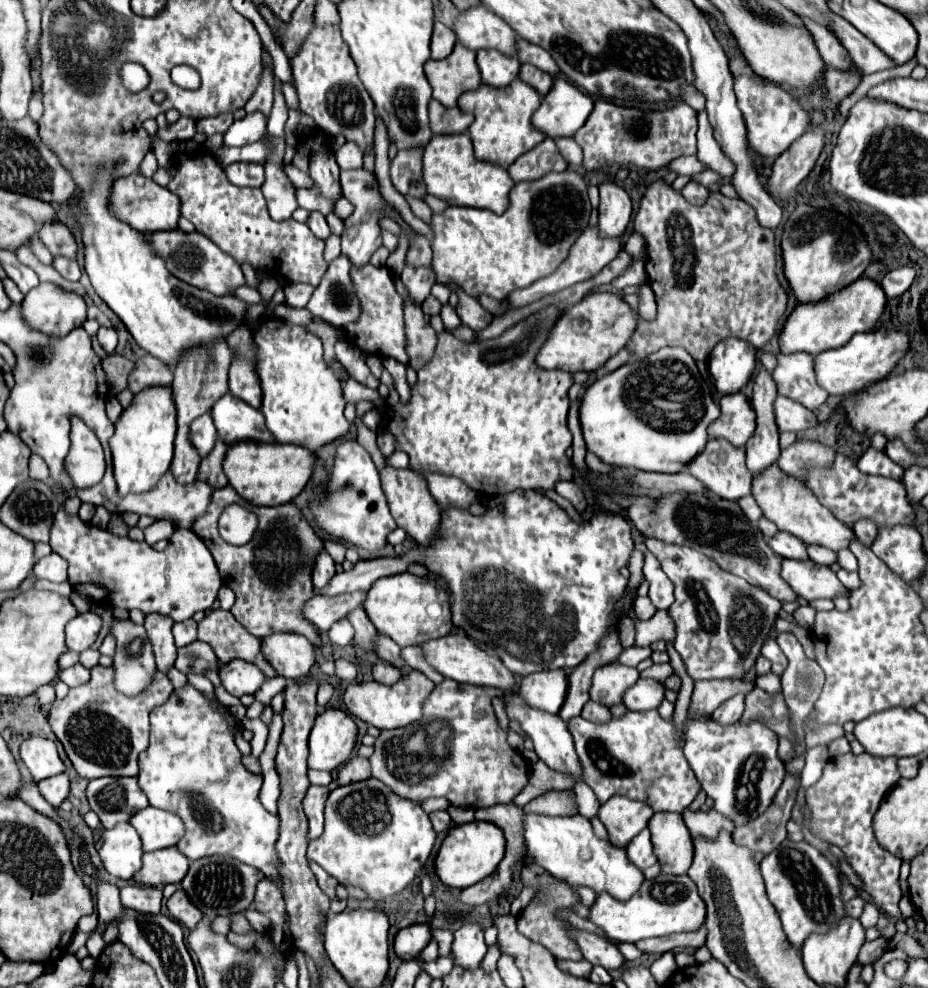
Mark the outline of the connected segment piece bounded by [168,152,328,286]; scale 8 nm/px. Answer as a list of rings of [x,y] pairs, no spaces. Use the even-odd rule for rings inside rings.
[[[212,154],[200,158],[178,156],[176,178],[168,188],[182,200],[182,216],[190,220],[200,234],[210,238],[222,252],[236,258],[238,264],[250,262],[254,268],[262,268],[274,276],[282,276],[290,282],[304,282],[318,286],[326,262],[322,258],[324,242],[316,238],[306,224],[296,220],[274,222],[266,210],[266,200],[260,188],[240,188],[234,186],[224,170],[212,160]]]

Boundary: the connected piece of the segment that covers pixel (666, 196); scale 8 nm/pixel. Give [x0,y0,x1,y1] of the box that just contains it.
[626,180,788,360]

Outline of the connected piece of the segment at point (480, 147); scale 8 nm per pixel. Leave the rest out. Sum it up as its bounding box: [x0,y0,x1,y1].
[458,78,546,168]

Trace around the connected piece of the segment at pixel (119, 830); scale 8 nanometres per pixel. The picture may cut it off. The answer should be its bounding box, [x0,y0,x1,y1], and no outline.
[96,824,142,880]

